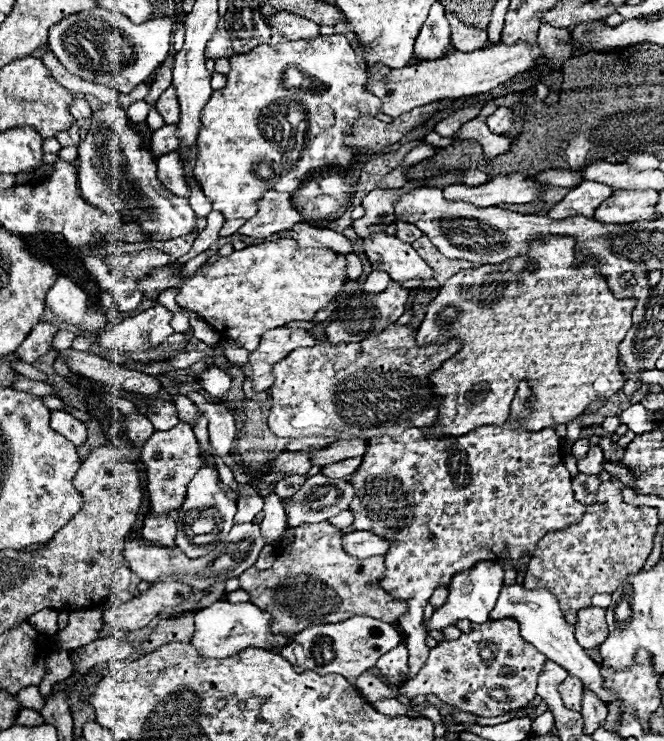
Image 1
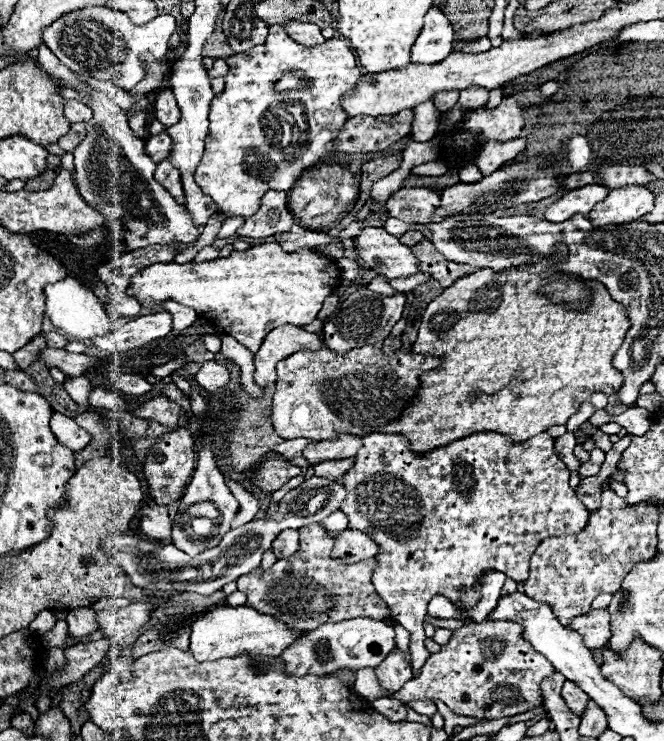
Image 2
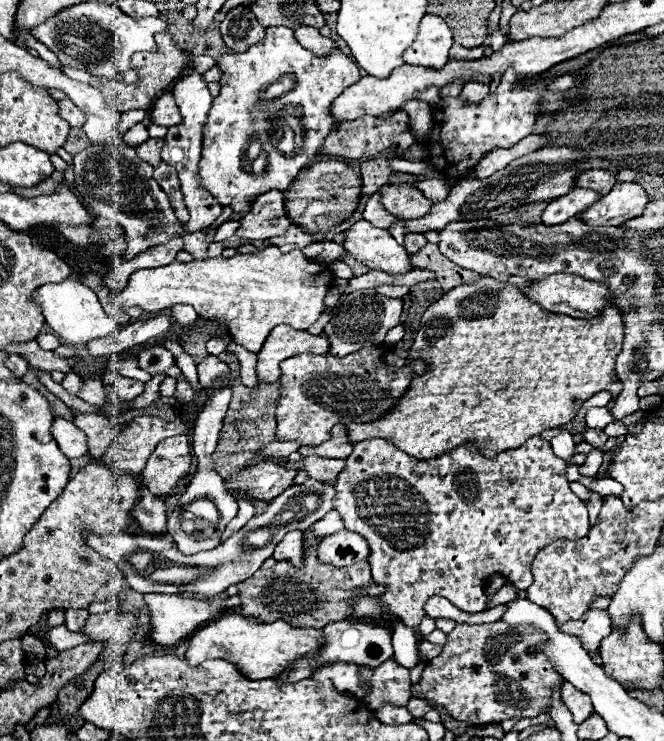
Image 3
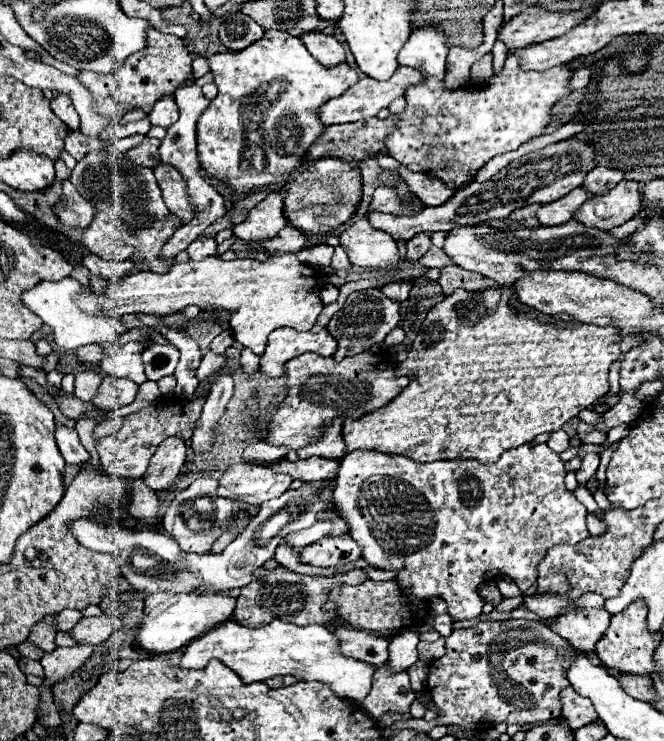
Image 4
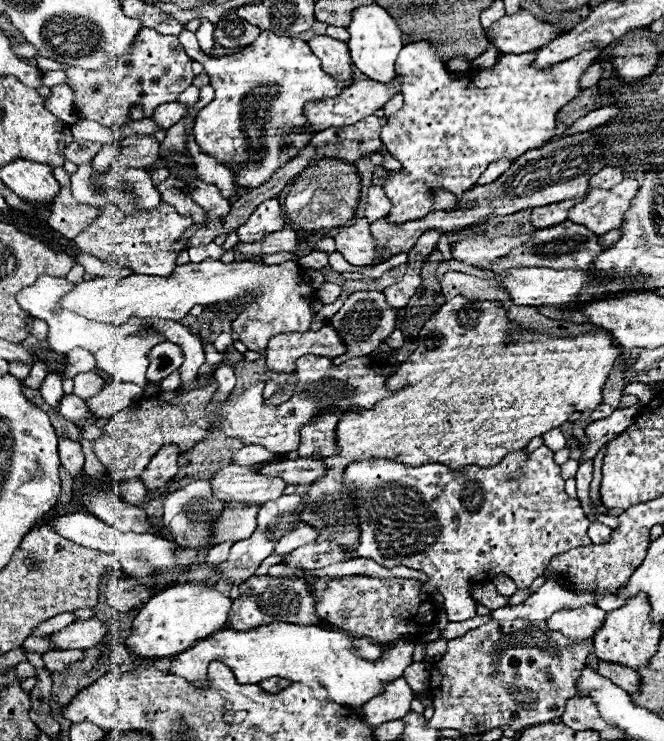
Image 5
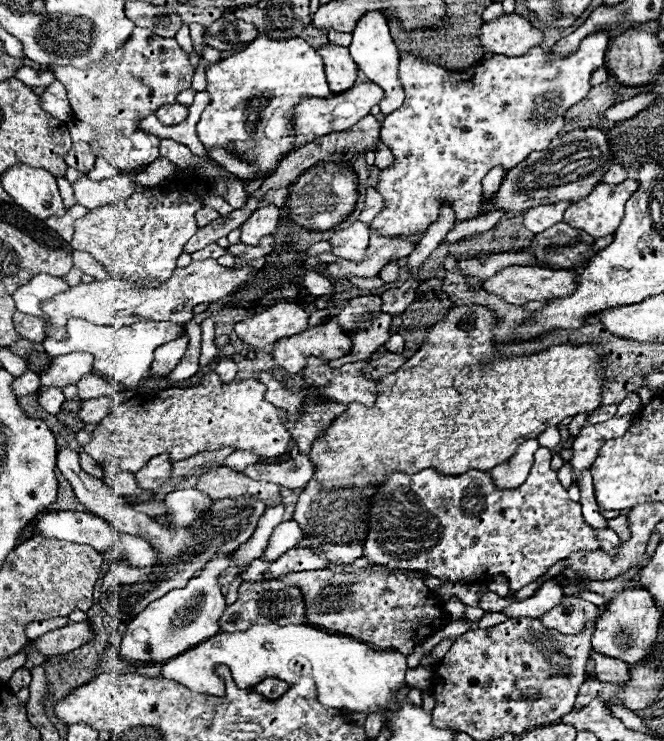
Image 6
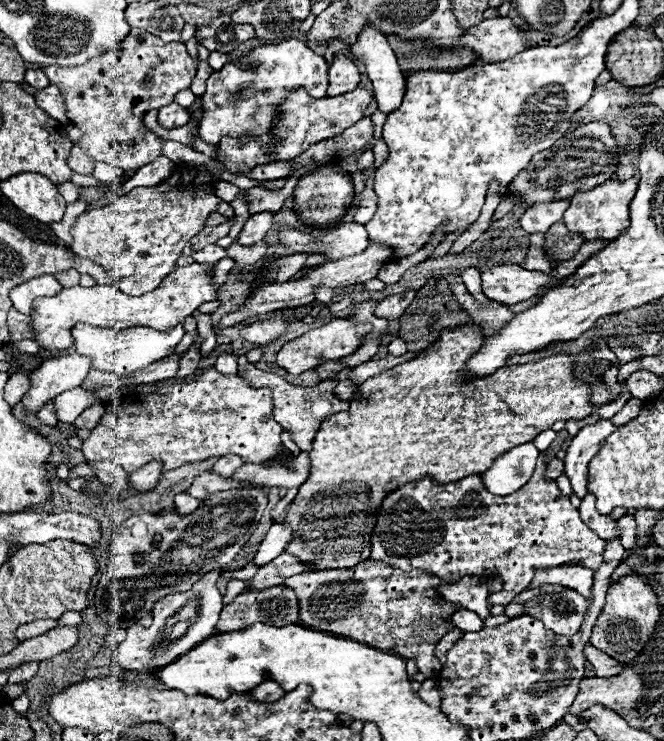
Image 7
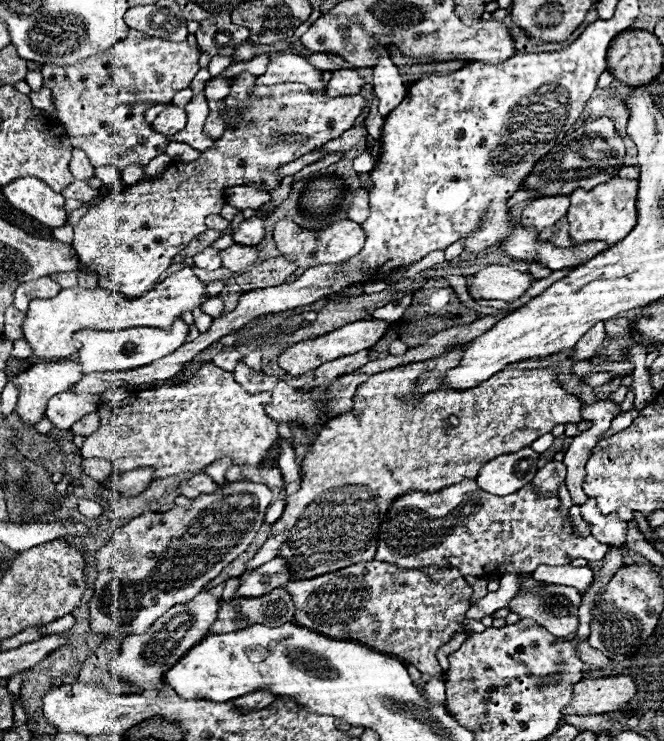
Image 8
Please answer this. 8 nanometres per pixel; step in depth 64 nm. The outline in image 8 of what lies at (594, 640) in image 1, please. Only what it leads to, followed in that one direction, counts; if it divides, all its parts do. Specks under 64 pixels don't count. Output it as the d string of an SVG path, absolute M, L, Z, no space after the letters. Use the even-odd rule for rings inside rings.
M540 584L536 590L530 590L530 592L520 590L512 598L512 604L508 604L508 610L518 614L522 620L524 618L534 620L534 624L540 624L552 636L564 638L570 632L578 630L578 606L580 606L580 602L582 602L582 596L580 596L580 592L576 588L558 586L558 584Z

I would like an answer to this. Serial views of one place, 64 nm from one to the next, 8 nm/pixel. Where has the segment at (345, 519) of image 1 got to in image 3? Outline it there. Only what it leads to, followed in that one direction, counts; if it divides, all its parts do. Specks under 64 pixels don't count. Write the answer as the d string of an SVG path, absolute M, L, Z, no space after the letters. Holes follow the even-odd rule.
M336 510L328 512L322 520L318 520L318 522L310 528L312 536L316 536L316 538L324 538L324 536L334 534L334 532L340 532L340 530L344 530L344 522L340 520L340 516L338 516Z

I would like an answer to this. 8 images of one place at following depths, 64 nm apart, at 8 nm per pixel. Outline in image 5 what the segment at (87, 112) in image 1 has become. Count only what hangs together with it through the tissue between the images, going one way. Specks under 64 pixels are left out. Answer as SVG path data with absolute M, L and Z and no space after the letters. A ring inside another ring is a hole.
M60 84L56 88L50 88L50 96L46 98L44 106L56 116L60 118L62 122L66 124L76 124L80 118L74 110L74 104L72 104L72 90L66 86L66 84Z

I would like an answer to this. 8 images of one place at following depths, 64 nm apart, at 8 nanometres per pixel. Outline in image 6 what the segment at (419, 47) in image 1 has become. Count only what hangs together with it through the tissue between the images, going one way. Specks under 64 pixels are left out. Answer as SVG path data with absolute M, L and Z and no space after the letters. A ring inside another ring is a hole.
M600 30L588 34L580 48L564 60L548 60L550 50L534 46L522 56L494 56L460 72L424 62L412 54L402 54L398 74L406 100L396 112L388 114L382 124L380 140L392 150L394 164L384 168L378 176L376 190L384 198L384 212L372 220L370 228L382 236L408 236L408 240L418 244L428 226L440 218L440 208L444 204L452 206L456 224L476 218L484 176L496 166L502 166L504 174L508 174L522 164L530 152L550 146L564 128L566 112L590 92L590 76L604 64L608 42L610 34Z

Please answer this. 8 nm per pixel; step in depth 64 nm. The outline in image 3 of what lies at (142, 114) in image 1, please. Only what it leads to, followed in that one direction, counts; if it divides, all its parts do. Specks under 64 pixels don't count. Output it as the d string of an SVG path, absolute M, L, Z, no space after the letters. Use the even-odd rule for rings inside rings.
M134 124L124 136L124 144L132 144L132 146L140 146L144 140L148 140L148 130L144 124Z

